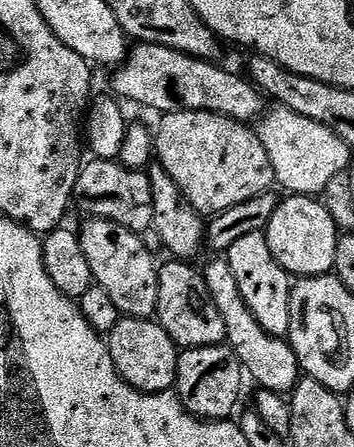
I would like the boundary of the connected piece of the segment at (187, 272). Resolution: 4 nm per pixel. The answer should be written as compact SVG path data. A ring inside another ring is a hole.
M169 259L160 266L159 272L159 303L157 304L156 320L161 322L167 333L182 349L207 347L222 344L228 338L227 323L211 295L205 282L204 272L192 269L192 264L181 259Z

